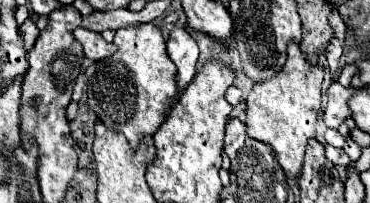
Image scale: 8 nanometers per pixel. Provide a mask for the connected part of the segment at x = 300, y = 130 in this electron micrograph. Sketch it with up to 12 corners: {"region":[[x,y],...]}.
{"region":[[296,42],[246,96],[246,132],[300,178],[322,104],[320,66]]}

